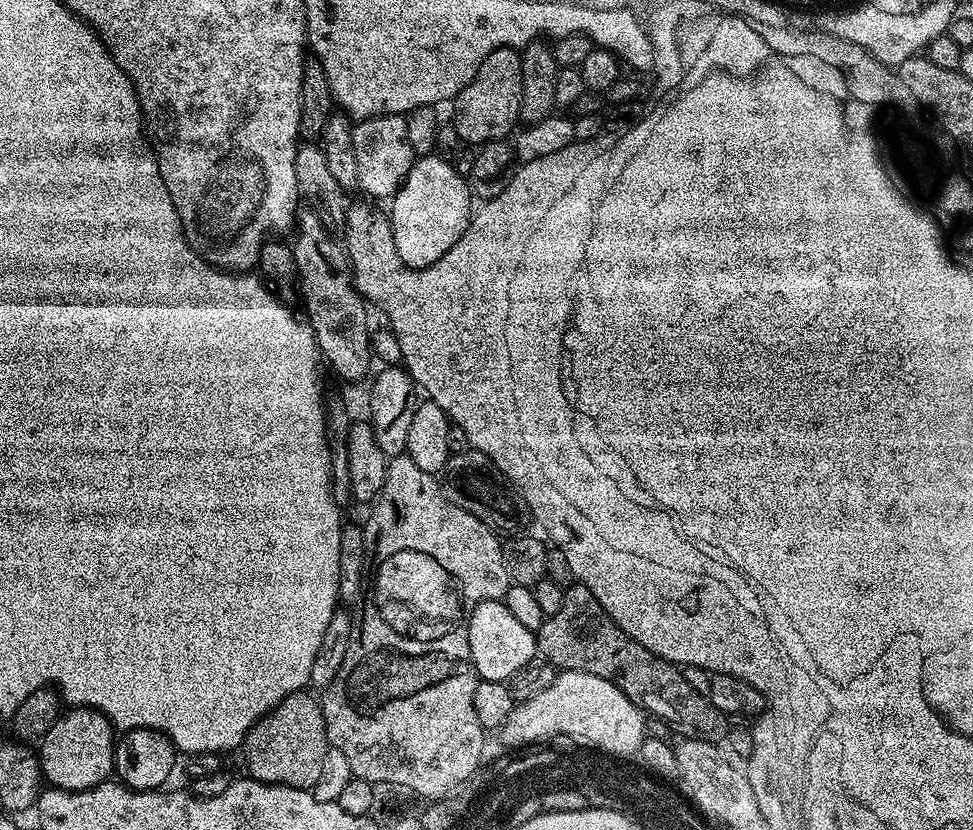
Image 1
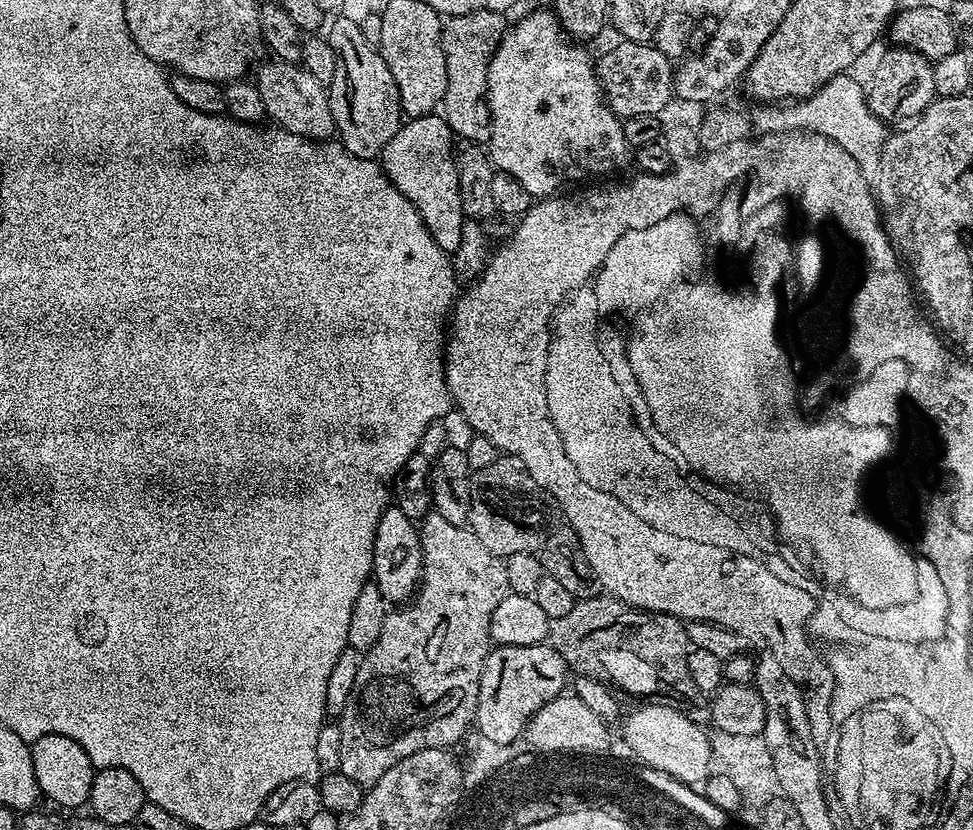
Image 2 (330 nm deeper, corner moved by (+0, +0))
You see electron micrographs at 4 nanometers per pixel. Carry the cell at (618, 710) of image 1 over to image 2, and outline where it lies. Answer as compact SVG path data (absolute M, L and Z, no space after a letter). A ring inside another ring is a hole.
M648 702L645 704L648 704L645 708L631 709L627 713L629 717L628 740L631 740L632 747L636 748L636 754L640 753L640 757L646 765L654 770L662 770L666 774L678 778L684 784L691 784L693 786L703 785L712 772L712 741L709 733L704 733L690 717L683 716L679 712L679 710L681 711L679 707L673 706L671 703Z

